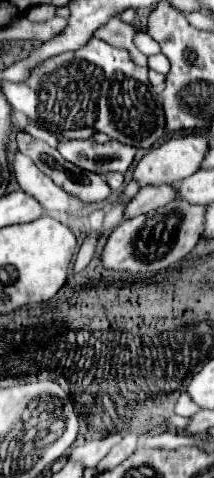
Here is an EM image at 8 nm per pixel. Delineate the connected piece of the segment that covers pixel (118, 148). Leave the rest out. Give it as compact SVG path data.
M58 140L56 150L78 168L100 176L108 172L124 174L136 154L136 148L116 140L110 140L108 144L98 144L94 140Z

